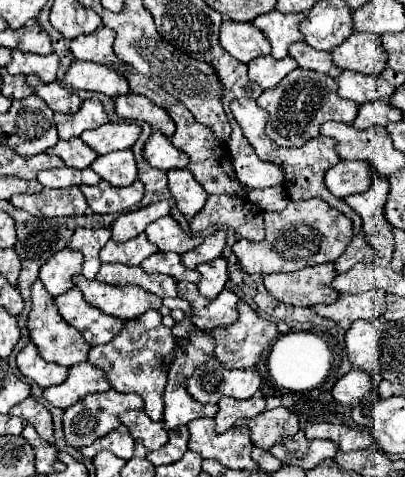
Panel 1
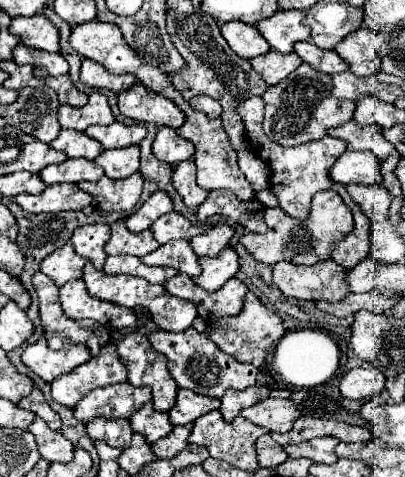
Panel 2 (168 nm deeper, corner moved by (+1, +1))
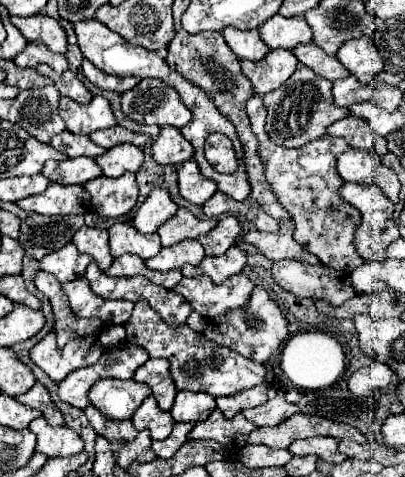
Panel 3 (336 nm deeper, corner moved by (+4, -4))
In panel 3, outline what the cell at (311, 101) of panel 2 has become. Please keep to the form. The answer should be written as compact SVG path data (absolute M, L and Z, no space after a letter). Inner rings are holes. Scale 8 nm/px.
M298 66L296 72L274 92L264 94L264 106L268 110L266 116L266 132L270 140L284 148L300 148L322 134L326 134L326 128L346 118L350 112L348 108L340 108L332 102L332 82L326 82L324 78L316 76L310 68Z

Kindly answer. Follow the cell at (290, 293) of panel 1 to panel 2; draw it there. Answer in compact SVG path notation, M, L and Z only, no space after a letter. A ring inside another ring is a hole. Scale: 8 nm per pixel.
M331 259L315 265L293 265L289 261L273 265L273 283L283 295L295 299L341 301L349 293L345 275L347 271Z

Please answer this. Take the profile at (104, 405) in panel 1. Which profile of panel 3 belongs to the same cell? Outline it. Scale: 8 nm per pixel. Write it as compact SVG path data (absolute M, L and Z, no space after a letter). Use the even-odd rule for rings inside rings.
M104 378L88 392L88 402L108 420L132 420L136 408L150 396L146 384L134 380Z

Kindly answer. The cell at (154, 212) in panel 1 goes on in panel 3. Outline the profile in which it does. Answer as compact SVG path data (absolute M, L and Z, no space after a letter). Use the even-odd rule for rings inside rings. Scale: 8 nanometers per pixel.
M162 188L150 192L150 196L142 202L142 206L138 208L132 226L142 232L156 232L160 224L164 224L170 216L174 216L178 210L178 206L172 202L168 192L162 192Z

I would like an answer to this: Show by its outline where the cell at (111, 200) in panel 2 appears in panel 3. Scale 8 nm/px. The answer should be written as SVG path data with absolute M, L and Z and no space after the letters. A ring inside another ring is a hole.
M126 172L120 178L98 176L84 184L84 188L92 196L92 212L98 216L116 218L128 214L138 200L138 184L136 176Z

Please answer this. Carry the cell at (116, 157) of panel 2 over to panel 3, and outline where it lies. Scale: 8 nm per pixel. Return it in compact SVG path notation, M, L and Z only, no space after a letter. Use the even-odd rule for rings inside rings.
M118 144L114 150L108 150L104 156L96 158L104 176L118 178L126 172L138 172L142 166L142 150L132 144Z

